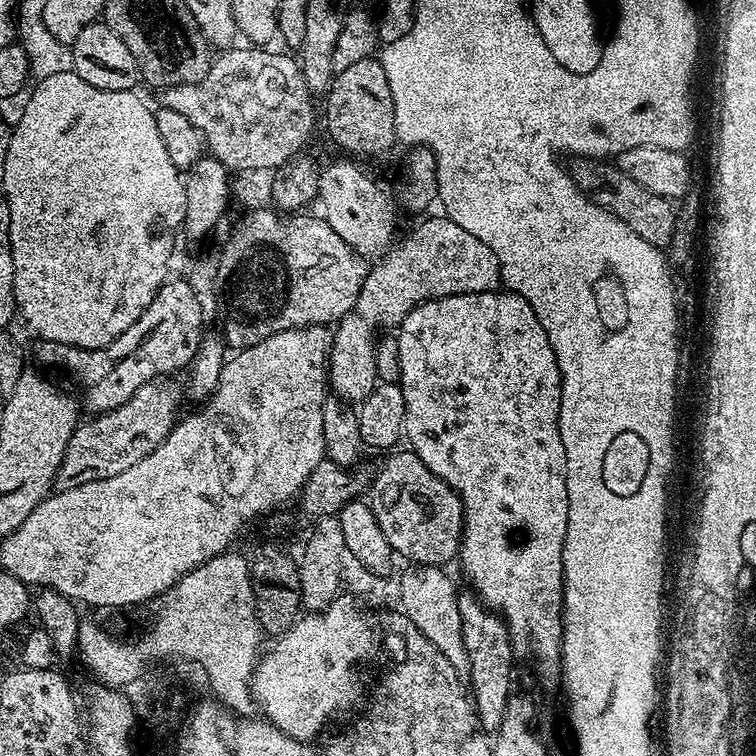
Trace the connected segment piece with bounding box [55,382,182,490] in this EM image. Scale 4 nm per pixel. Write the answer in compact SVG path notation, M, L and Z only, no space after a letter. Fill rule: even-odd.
M153 382L142 386L130 402L109 412L101 412L89 424L81 423L64 452L62 466L56 475L55 487L77 488L95 480L109 480L122 470L130 470L146 458L172 432L178 422L176 411L180 408L182 388L172 382Z

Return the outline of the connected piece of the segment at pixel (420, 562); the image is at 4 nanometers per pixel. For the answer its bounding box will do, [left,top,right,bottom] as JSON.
[370,450,464,568]

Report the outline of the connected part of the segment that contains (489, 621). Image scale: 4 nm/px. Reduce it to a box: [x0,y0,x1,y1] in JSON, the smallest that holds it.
[456,594,514,734]

